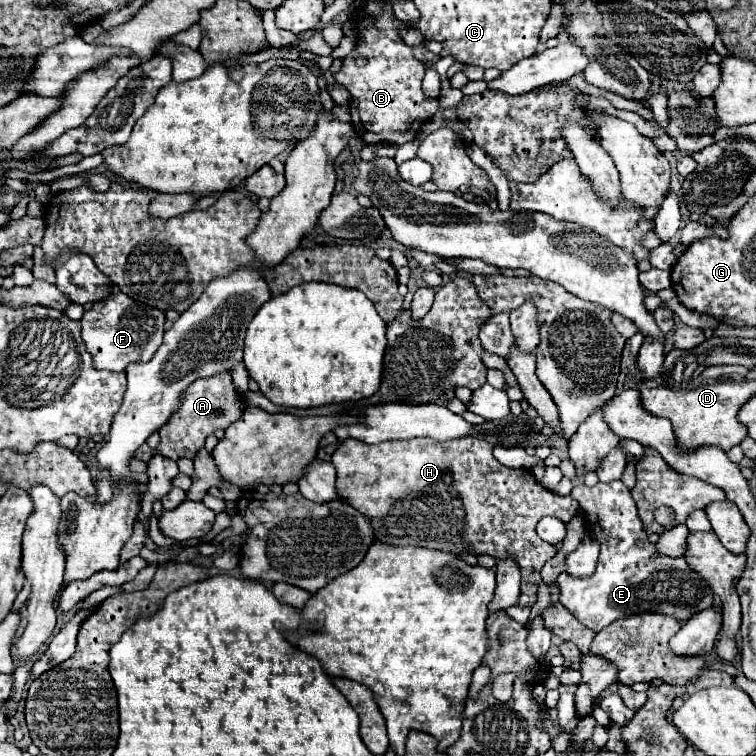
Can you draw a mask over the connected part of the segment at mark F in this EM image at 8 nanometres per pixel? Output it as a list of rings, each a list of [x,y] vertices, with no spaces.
[[[111,293],[109,297],[93,303],[81,317],[83,341],[93,357],[95,369],[125,371],[127,365],[137,361],[149,361],[163,341],[165,313],[153,307],[137,307],[137,303],[125,293]]]

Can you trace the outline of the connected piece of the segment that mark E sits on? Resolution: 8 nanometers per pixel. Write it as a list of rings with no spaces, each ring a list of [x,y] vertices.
[[[623,481],[597,483],[595,487],[579,483],[573,487],[573,497],[581,503],[581,509],[591,525],[591,533],[601,545],[593,577],[575,579],[563,572],[557,578],[561,603],[583,625],[593,631],[601,631],[621,617],[643,611],[659,611],[679,621],[687,621],[695,613],[715,607],[715,595],[707,589],[707,583],[699,577],[699,573],[691,571],[685,557],[671,559],[655,553],[655,545],[649,543],[647,533],[643,531],[631,491],[623,485]]]

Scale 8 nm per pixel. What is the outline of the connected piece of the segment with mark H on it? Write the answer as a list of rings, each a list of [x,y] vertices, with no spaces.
[[[461,437],[451,441],[407,439],[383,441],[377,445],[347,439],[333,453],[331,463],[337,469],[339,499],[347,501],[347,505],[369,517],[373,535],[379,543],[439,549],[457,557],[461,557],[461,553],[491,555],[495,559],[515,557],[521,569],[521,595],[517,601],[521,607],[533,607],[537,603],[541,567],[557,553],[555,545],[545,543],[535,533],[537,521],[545,515],[551,515],[567,525],[579,509],[579,503],[573,497],[561,497],[537,483],[529,469],[509,469],[501,465],[493,457],[491,445],[477,437]]]

